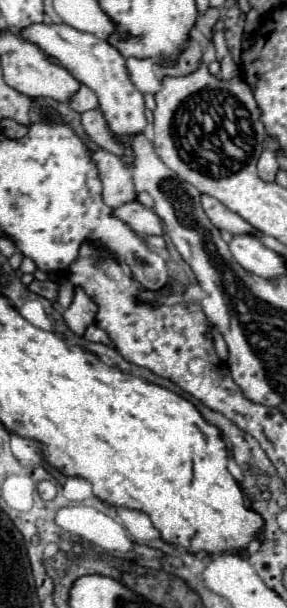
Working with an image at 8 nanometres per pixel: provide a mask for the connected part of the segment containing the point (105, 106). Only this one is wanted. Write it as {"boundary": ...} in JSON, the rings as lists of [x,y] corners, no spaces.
{"boundary":[[[37,23],[37,25],[23,29],[21,35],[27,41],[41,47],[47,55],[55,57],[59,61],[59,65],[63,65],[67,71],[71,71],[71,75],[75,75],[75,79],[79,79],[83,85],[87,85],[97,95],[99,109],[107,121],[107,127],[111,129],[115,139],[127,151],[131,151],[131,139],[145,131],[147,119],[143,115],[143,111],[145,111],[143,95],[135,89],[135,85],[129,79],[123,55],[119,55],[119,51],[115,47],[111,47],[107,41],[103,41],[91,33],[75,31],[69,25]]]}

